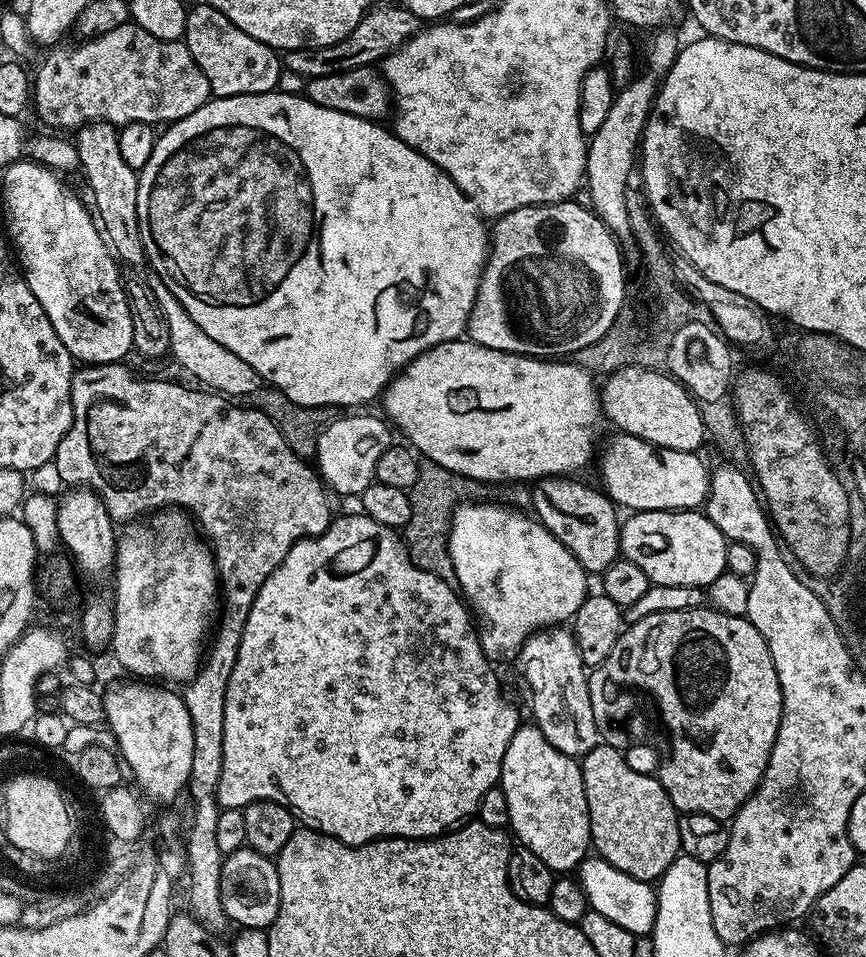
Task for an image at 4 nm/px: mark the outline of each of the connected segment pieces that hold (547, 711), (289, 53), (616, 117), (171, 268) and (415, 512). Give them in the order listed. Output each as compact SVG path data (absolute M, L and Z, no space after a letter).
M554 630L545 635L536 648L536 657L525 666L524 672L528 675L528 684L536 688L532 696L532 716L535 727L542 730L542 734L553 744L559 752L567 756L582 758L590 750L594 750L601 743L602 733L594 722L594 710L590 706L590 690L588 689L589 673L581 661L576 649L576 637L568 630Z
M373 3L368 13L350 30L342 42L334 42L334 46L318 46L317 48L290 48L283 53L282 68L285 73L292 73L301 81L307 82L326 75L342 74L355 68L376 66L395 48L400 48L407 40L416 35L422 27L422 20L414 15L403 3Z
M637 75L635 80L625 85L613 99L610 114L606 114L606 122L591 136L588 145L586 192L588 188L589 194L592 195L590 204L596 215L620 242L633 239L628 213L628 179L632 176L632 167L638 164L638 153L642 148L657 91L658 80L652 76Z
M273 90L263 92L257 96L221 96L212 98L209 99L207 104L204 104L198 110L194 110L194 114L190 114L181 120L171 121L163 129L165 132L161 131L157 135L156 145L150 154L150 162L146 162L146 166L139 169L138 172L140 177L138 182L140 241L144 247L147 267L152 267L160 275L157 276L159 283L164 284L166 290L170 290L170 294L182 305L186 310L186 314L190 314L194 318L194 322L198 322L198 326L202 326L202 330L206 330L206 334L210 334L210 338L214 338L214 342L222 342L222 346L226 346L226 350L233 352L241 365L249 364L264 379L261 381L265 385L277 388L279 392L286 394L286 398L311 408L360 404L363 400L374 399L375 396L377 399L392 381L393 376L404 369L416 356L420 356L426 350L438 346L443 340L458 340L465 335L468 326L468 315L474 304L476 290L480 285L480 274L484 270L490 236L486 228L480 225L482 223L481 217L466 199L464 193L458 190L458 186L454 181L440 171L440 168L434 166L425 156L418 154L410 146L406 146L393 131L388 129L387 132L380 125L382 123L373 122L371 119L364 119L360 116L351 116L350 113L340 113L338 110L327 109L326 106L318 106L308 100L304 94L299 94L299 96L291 96L291 94L293 93L288 90Z
M424 460L420 465L418 482L410 489L412 498L412 513L407 528L403 529L402 535L409 545L417 544L420 548L411 549L412 559L416 564L427 572L439 573L440 564L449 563L447 553L440 547L428 548L435 536L443 537L450 523L450 517L457 504L468 502L475 498L484 498L488 492L487 483L475 480L469 476L458 474L454 470L446 470L438 466L433 460Z

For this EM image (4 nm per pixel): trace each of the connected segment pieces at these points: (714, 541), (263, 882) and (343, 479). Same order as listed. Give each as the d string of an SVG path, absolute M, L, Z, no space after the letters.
M669 510L667 512L632 512L629 517L629 520L625 519L620 525L620 556L632 562L634 566L638 566L638 570L642 570L642 574L646 574L646 578L652 584L661 584L662 586L684 586L686 588L704 588L709 584L713 584L720 576L725 575L728 567L729 541L724 539L724 535L720 533L718 526L714 526L714 522L710 522L703 511Z
M247 846L220 861L220 908L240 928L271 928L280 909L278 870L269 857Z
M344 414L322 430L318 438L314 464L320 479L333 493L336 491L340 496L356 498L366 490L366 486L375 481L378 458L382 450L386 450L394 440L394 436L388 433L389 425L379 415L377 416Z

